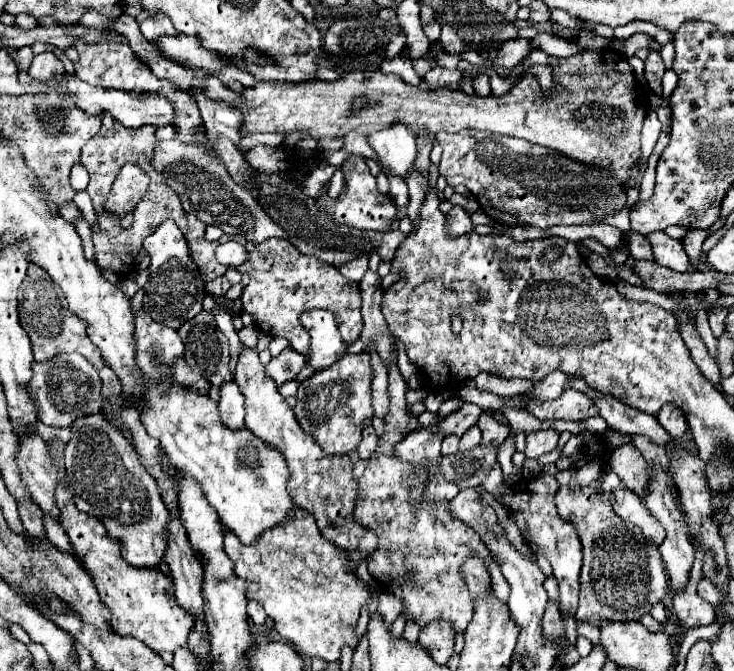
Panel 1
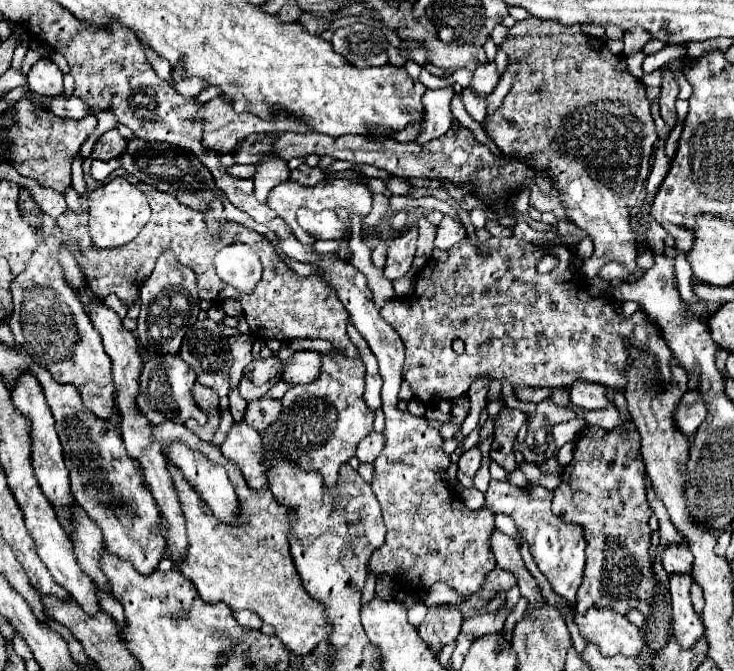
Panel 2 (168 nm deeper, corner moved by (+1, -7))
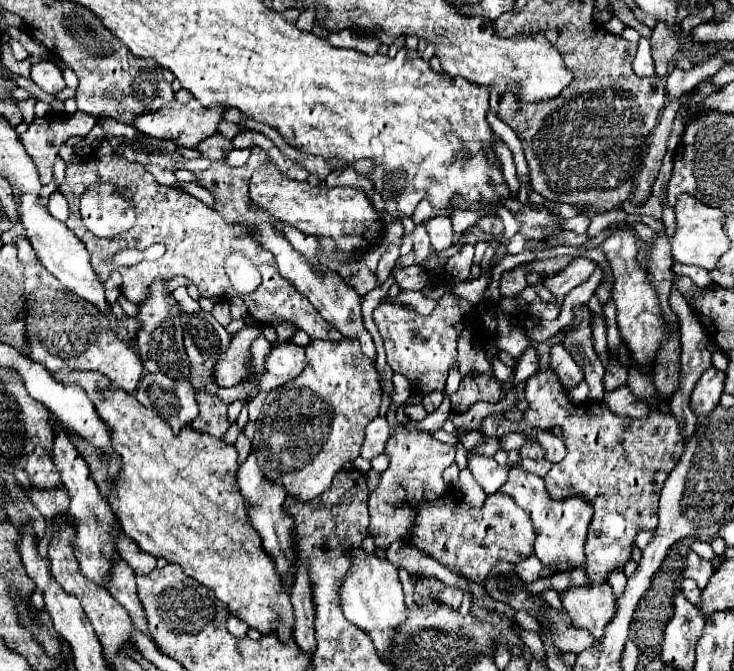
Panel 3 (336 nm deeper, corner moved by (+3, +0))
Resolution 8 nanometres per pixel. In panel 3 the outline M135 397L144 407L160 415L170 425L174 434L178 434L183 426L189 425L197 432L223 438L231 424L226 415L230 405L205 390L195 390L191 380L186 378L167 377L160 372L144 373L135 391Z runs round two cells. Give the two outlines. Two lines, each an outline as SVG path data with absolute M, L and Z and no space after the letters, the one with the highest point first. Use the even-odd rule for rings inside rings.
M144 373L135 391L136 400L153 410L178 434L199 414L191 380L167 377L163 373Z
M197 390L195 396L199 406L199 414L189 426L197 432L223 438L231 424L226 415L230 405L224 403L216 395L206 393L205 390Z

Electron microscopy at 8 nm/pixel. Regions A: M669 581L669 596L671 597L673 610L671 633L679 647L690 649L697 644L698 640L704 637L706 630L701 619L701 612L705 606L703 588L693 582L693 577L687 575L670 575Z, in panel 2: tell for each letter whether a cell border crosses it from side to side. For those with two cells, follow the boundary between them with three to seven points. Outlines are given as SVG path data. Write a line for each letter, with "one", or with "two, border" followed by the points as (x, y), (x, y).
A: two, border (693, 582), (689, 590), (690, 601), (693, 609), (700, 615)

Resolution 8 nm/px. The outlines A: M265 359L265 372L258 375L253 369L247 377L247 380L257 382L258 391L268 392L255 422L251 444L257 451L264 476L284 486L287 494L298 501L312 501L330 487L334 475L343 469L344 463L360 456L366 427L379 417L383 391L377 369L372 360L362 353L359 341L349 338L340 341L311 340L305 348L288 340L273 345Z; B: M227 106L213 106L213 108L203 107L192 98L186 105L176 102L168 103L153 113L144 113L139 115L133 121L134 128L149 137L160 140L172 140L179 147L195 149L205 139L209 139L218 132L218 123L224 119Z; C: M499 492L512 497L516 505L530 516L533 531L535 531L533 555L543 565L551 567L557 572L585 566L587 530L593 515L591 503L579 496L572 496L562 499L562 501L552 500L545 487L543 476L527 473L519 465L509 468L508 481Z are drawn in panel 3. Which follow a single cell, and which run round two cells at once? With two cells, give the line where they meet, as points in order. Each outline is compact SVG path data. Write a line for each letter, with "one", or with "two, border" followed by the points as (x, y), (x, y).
A: two, border (305, 348), (307, 364), (303, 369), (294, 378), (268, 392)
B: one
C: one

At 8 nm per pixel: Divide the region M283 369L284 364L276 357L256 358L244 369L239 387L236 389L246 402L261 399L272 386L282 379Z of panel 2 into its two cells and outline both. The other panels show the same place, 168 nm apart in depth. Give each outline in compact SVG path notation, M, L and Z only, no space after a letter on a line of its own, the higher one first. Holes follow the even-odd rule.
M276 357L256 358L249 364L249 378L254 386L266 385L275 375L283 373L284 364L279 362Z
M249 365L246 366L246 368L243 371L243 375L241 377L241 381L239 384L239 387L236 388L238 389L240 396L246 400L246 402L251 402L252 400L257 400L261 399L262 397L265 397L264 395L266 394L269 389L274 386L277 382L279 382L280 379L282 379L281 375L275 375L268 383L263 384L262 386L254 386L252 384L252 381L250 381L249 378L249 372L250 368Z

